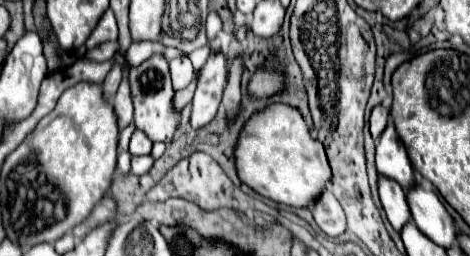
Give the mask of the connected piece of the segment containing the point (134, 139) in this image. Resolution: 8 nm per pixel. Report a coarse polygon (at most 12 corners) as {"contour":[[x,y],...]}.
{"contour":[[139,129],[131,135],[129,153],[149,155],[151,141]]}

